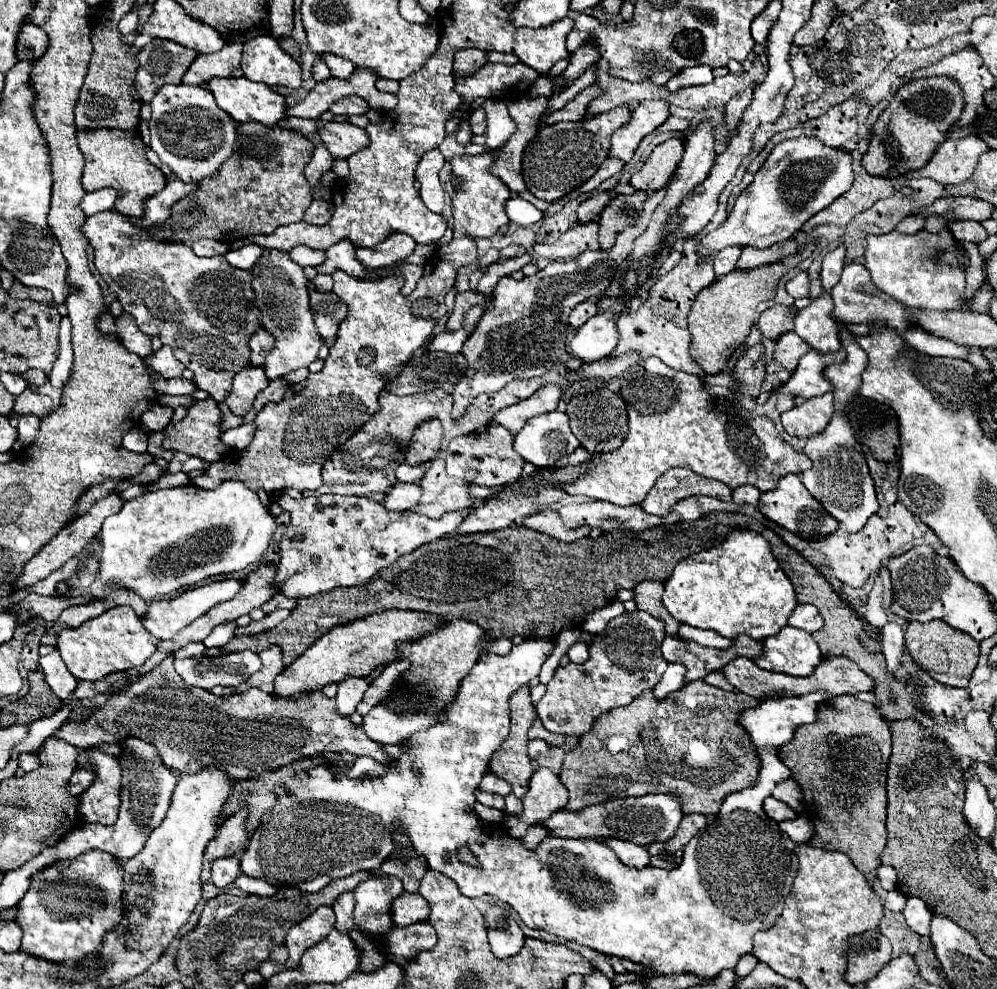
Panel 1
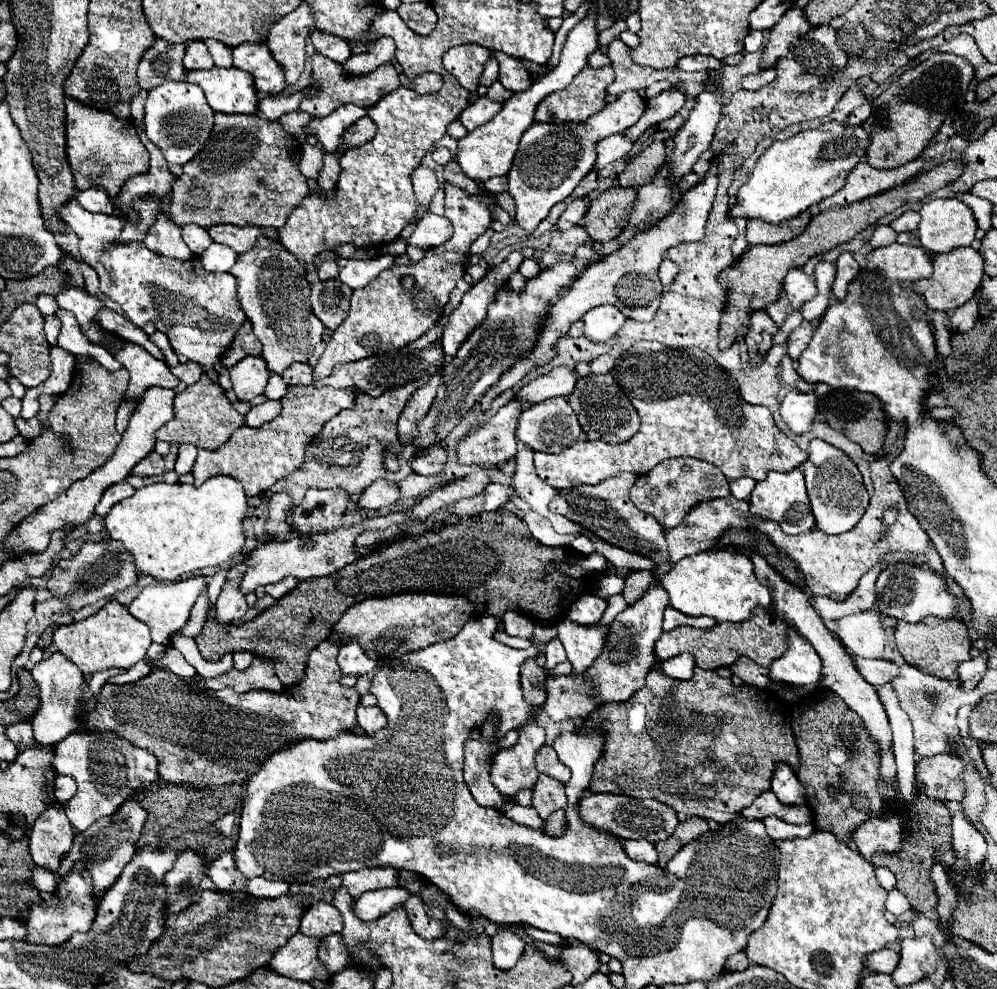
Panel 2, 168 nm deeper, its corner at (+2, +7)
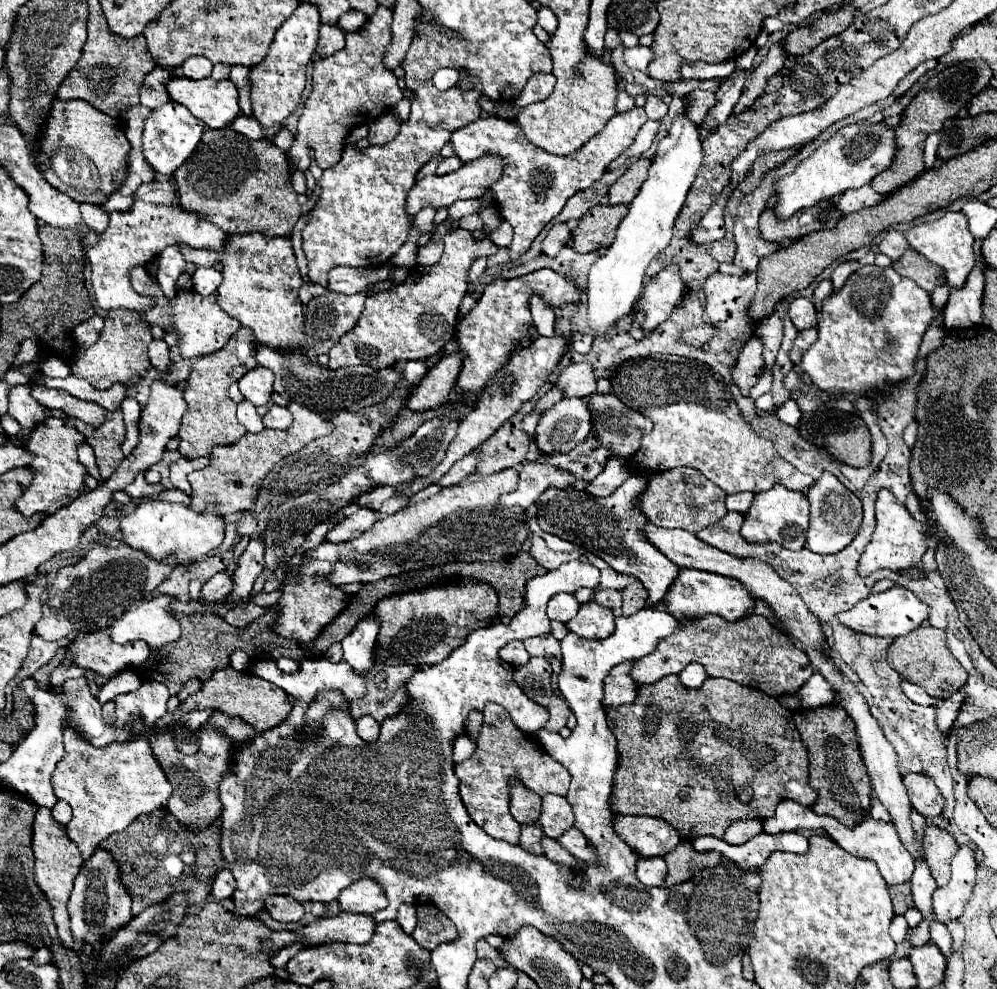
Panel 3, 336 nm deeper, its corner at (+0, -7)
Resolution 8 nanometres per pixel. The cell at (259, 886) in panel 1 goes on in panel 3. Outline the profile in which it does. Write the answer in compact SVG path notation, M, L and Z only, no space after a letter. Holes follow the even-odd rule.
M268 896L266 910L274 920L280 920L280 922L300 922L300 918L304 916L302 904L288 896Z

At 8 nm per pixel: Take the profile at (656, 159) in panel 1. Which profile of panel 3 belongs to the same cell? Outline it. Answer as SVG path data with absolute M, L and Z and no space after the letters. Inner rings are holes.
M638 158L612 186L610 186L610 204L630 204L632 198L638 194L640 186L648 178L650 170L650 160L648 158Z

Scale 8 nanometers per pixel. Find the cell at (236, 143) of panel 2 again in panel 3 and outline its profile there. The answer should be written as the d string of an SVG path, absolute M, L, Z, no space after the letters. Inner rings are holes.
M208 130L196 154L174 174L184 202L196 202L196 214L216 224L228 236L260 232L264 236L288 236L300 220L302 208L290 184L286 152L272 140L250 140L234 130Z

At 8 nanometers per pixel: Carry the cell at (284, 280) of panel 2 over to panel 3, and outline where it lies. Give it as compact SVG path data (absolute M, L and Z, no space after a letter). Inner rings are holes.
M262 234L230 236L224 252L196 250L182 246L186 262L212 266L222 262L224 280L218 288L218 304L242 326L252 328L256 340L282 352L306 352L308 336L304 334L304 310L298 298L302 276L294 260L290 238L264 238Z

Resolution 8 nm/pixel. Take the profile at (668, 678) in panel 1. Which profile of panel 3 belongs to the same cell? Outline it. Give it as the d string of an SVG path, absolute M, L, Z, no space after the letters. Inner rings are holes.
M690 664L688 668L684 668L680 672L678 678L680 678L680 682L684 682L686 688L698 688L708 676L706 676L706 672L704 672L704 668L700 664Z

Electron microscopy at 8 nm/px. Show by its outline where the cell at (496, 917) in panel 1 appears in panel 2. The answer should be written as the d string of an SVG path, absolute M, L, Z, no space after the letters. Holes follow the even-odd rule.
M502 930L492 938L492 964L498 970L512 968L524 952L524 942L512 930Z

